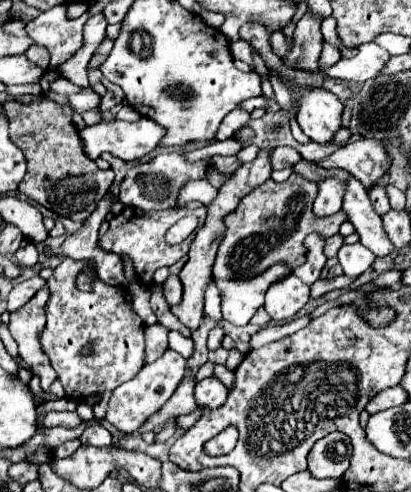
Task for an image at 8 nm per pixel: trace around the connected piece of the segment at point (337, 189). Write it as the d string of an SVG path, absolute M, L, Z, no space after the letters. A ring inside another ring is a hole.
M326 178L318 184L318 196L314 200L316 216L330 216L340 212L344 202L344 182L336 182L336 178Z

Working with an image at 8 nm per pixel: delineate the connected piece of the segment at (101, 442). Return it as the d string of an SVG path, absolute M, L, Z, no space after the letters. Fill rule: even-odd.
M90 424L84 434L80 436L80 442L82 444L90 444L90 446L98 446L98 448L104 448L104 446L110 446L112 444L112 436L110 432L100 426L100 424Z

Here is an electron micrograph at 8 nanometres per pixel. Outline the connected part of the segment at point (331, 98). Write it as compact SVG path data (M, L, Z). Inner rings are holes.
M298 88L298 92L300 110L296 120L302 132L322 146L332 144L334 134L342 128L344 104L328 90Z

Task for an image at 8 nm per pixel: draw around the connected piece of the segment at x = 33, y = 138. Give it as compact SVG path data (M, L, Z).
M6 100L2 106L4 116L10 122L10 138L16 142L16 146L20 146L28 162L28 172L18 190L58 216L66 216L76 222L88 218L96 210L100 198L104 198L104 194L110 190L114 172L100 170L96 162L84 154L78 128L74 126L72 118L64 114L60 104L50 100L38 100L36 104Z

